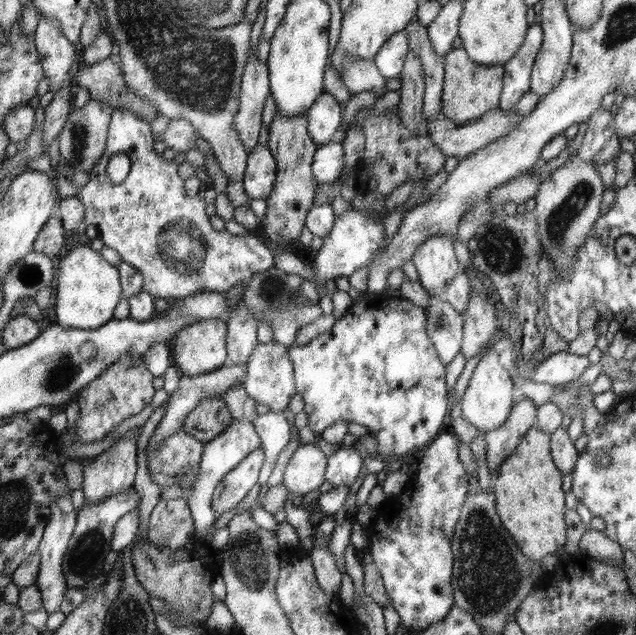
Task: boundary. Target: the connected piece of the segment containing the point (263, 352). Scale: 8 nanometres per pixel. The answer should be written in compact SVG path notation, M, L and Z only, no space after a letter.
M274 341L258 344L245 365L247 378L243 382L244 390L247 390L257 404L264 404L274 412L287 410L290 398L297 393L294 367L292 367L292 360L288 357L288 348Z

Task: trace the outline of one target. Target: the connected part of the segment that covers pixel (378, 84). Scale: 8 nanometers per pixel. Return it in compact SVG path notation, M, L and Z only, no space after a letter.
M353 58L343 66L343 81L352 94L376 92L383 96L387 92L387 79L381 75L374 59Z

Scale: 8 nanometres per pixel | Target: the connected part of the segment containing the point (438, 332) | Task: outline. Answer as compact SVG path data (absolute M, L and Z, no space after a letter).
M440 296L429 298L428 304L428 338L432 339L442 362L449 365L461 351L464 327L462 313L456 312Z

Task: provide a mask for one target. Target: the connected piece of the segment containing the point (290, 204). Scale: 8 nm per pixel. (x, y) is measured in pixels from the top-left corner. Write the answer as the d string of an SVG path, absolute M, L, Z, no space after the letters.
M308 111L301 116L281 116L281 112L277 112L269 127L267 147L278 164L272 192L266 199L262 234L277 246L300 240L308 213L314 208L314 190L318 183L314 175L314 156L319 145L308 134L306 113Z

